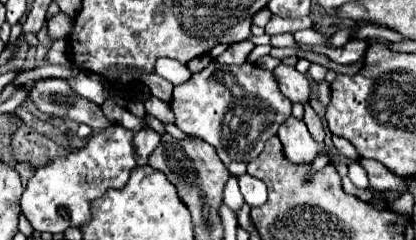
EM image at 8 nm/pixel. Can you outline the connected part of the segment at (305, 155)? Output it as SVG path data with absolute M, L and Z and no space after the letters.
M289 117L281 127L279 127L279 133L277 133L281 145L283 145L283 153L287 157L289 163L293 165L309 165L313 163L319 155L327 155L327 161L329 165L335 167L335 171L341 175L341 177L347 176L348 166L345 163L341 163L333 151L325 145L325 143L317 143L309 131L307 131L307 125L295 117Z

